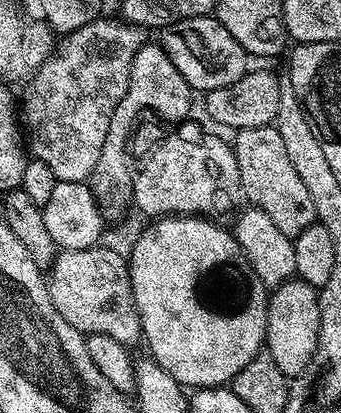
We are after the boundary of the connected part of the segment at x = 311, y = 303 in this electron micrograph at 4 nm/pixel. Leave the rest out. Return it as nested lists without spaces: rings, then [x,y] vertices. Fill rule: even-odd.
[[[296,277],[270,292],[267,300],[265,349],[273,357],[277,369],[281,369],[281,373],[286,375],[288,380],[297,378],[301,373],[305,373],[305,369],[309,369],[309,361],[313,361],[313,353],[317,353],[320,329],[319,293],[313,285]]]

